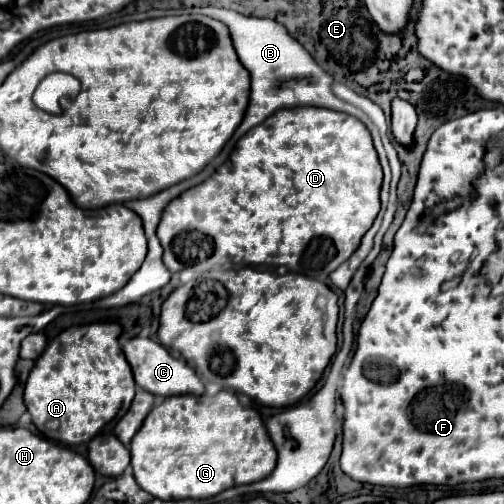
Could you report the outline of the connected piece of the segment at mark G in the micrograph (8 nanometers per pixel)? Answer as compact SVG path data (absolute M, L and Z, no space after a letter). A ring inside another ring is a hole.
M230 390L216 396L186 394L160 400L132 438L130 454L138 486L160 500L212 498L228 488L268 478L276 468L276 448L260 414L242 406Z

